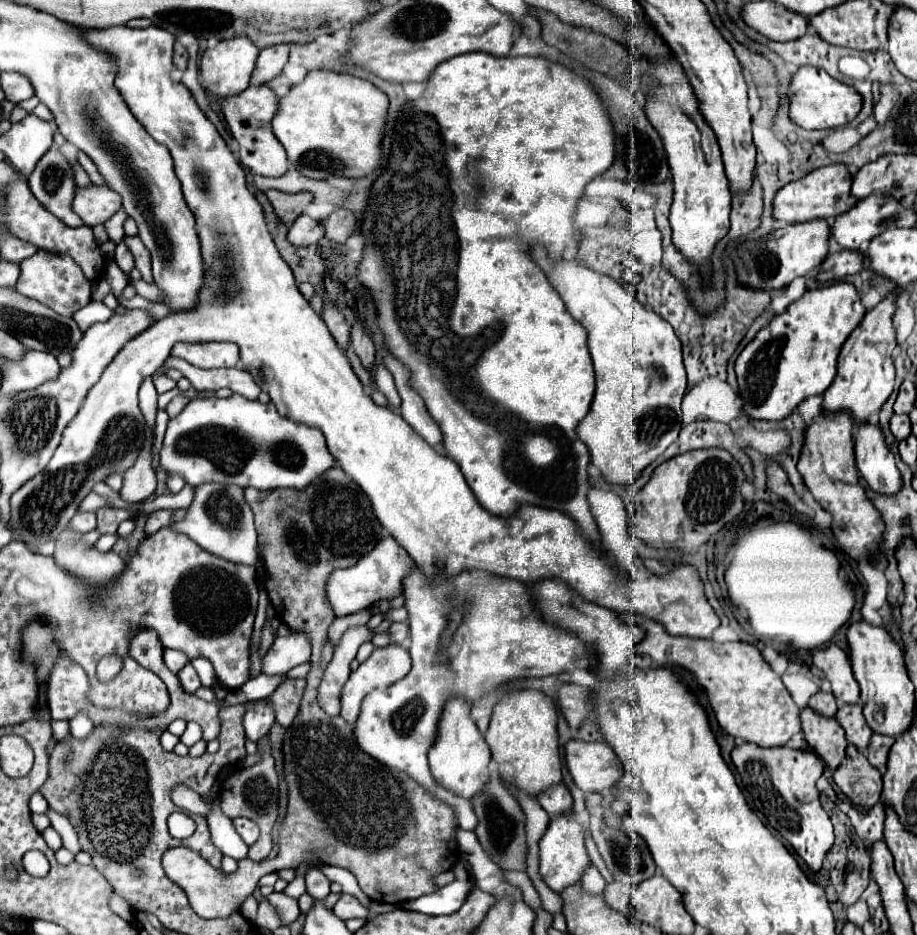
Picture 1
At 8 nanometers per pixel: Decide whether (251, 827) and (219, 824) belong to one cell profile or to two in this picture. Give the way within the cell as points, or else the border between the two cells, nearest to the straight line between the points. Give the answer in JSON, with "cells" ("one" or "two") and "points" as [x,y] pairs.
{"cells":"two","points":[[233,820],[232,823],[238,835],[249,846]]}

